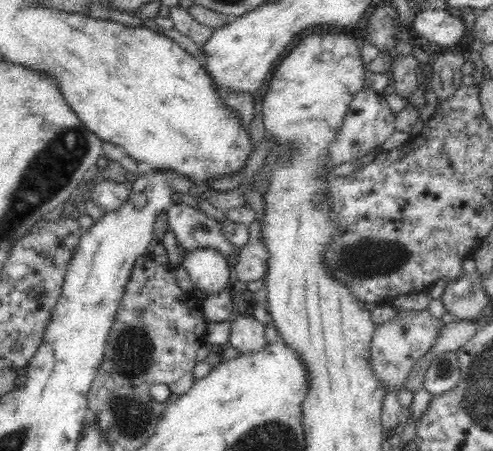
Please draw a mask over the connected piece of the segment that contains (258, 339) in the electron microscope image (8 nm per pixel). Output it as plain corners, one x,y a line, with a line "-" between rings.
240,316
231,322
227,346
235,348
239,354
258,352
267,343
264,325
252,316

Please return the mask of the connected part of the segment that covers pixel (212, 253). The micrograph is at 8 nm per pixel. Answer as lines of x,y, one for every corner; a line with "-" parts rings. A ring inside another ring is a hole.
198,247
188,251
180,265
190,274
194,287
209,296
231,285
228,261
216,249

